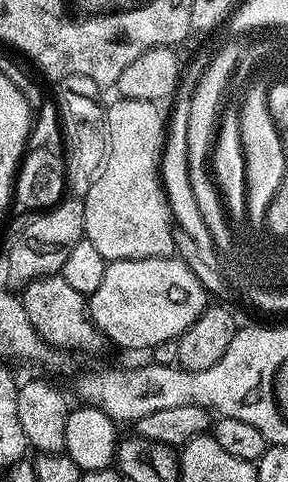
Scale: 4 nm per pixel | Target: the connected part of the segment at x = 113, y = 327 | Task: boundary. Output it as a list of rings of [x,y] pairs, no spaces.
[[[179,256],[108,262],[101,288],[89,295],[89,313],[95,326],[108,343],[116,342],[127,350],[147,350],[162,342],[174,343],[208,305],[208,292],[194,269],[187,267]]]

